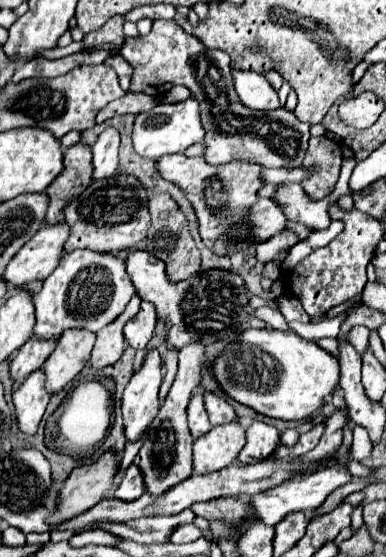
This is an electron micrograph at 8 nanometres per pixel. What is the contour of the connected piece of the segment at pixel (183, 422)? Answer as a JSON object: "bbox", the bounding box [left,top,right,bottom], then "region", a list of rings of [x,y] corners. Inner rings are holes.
{"bbox":[133,343,209,495],"region":[[[193,343],[179,351],[179,371],[173,381],[173,387],[165,403],[161,405],[157,417],[149,425],[149,437],[133,461],[135,465],[141,467],[141,471],[145,471],[145,485],[147,485],[147,491],[153,495],[161,495],[161,491],[167,491],[169,487],[173,487],[173,483],[179,483],[179,479],[189,477],[193,471],[193,465],[191,465],[193,437],[187,427],[187,405],[193,391],[199,387],[201,373],[207,365],[209,365],[209,359],[205,355],[205,345]]]}

